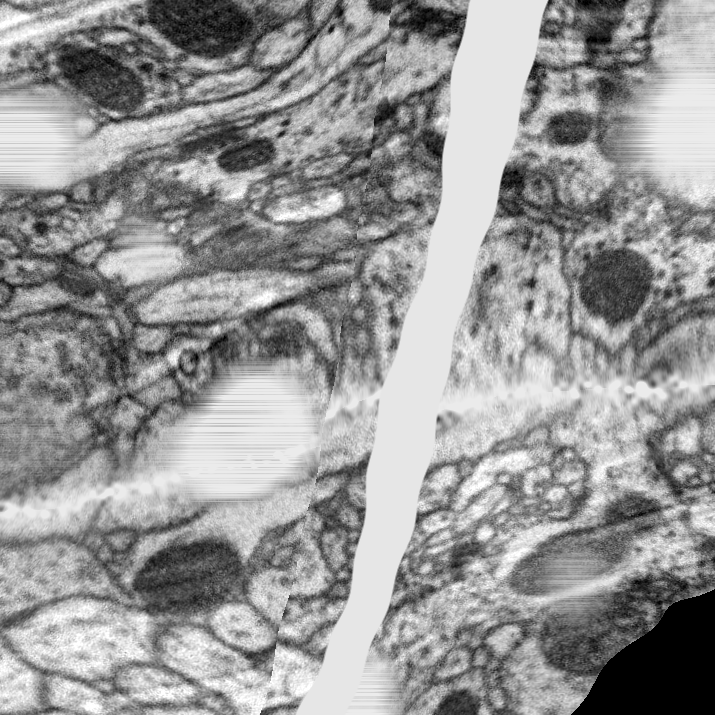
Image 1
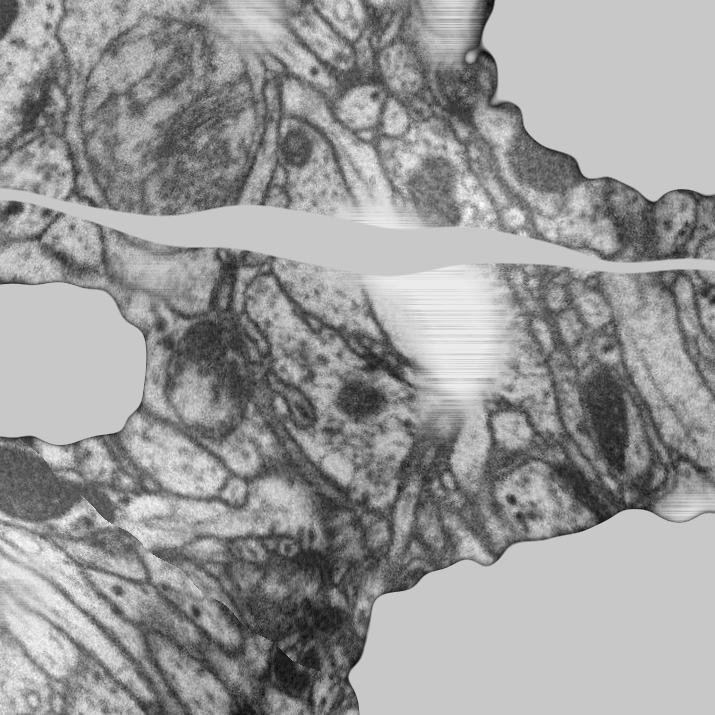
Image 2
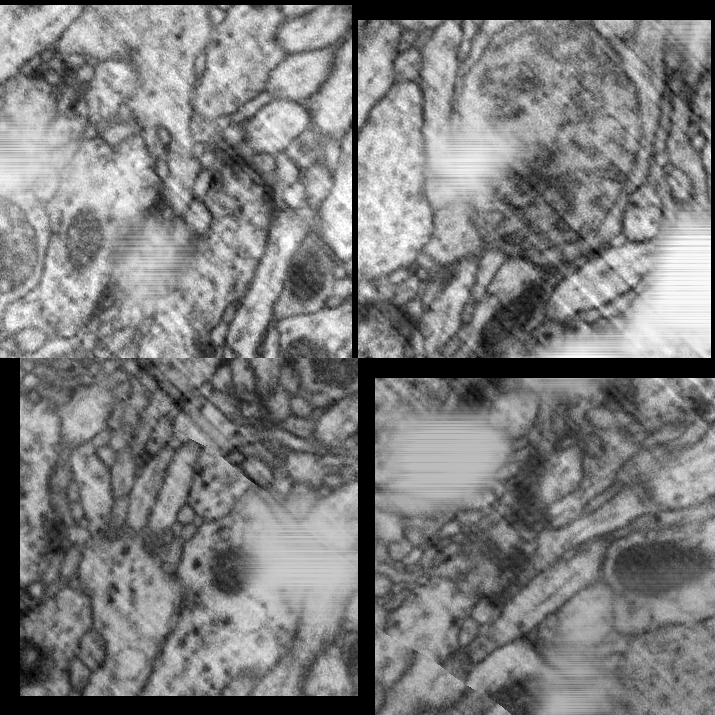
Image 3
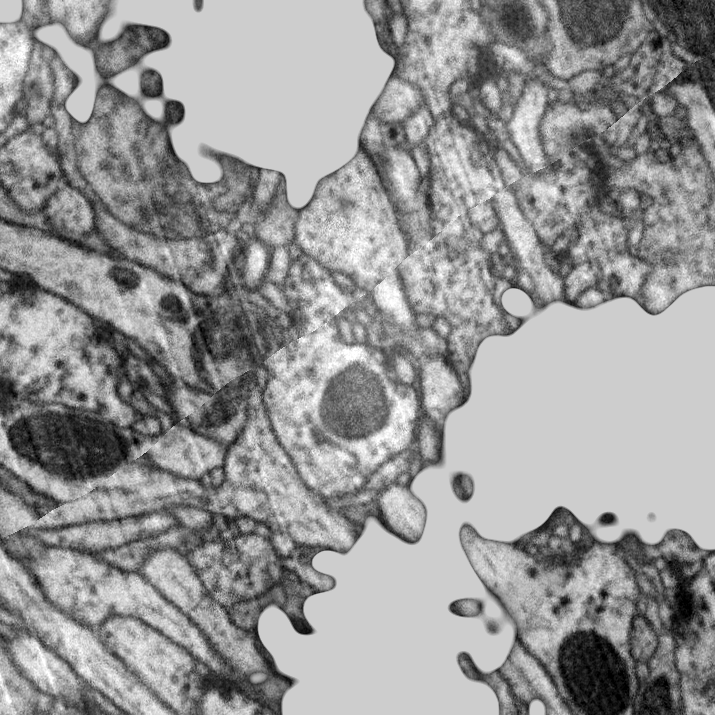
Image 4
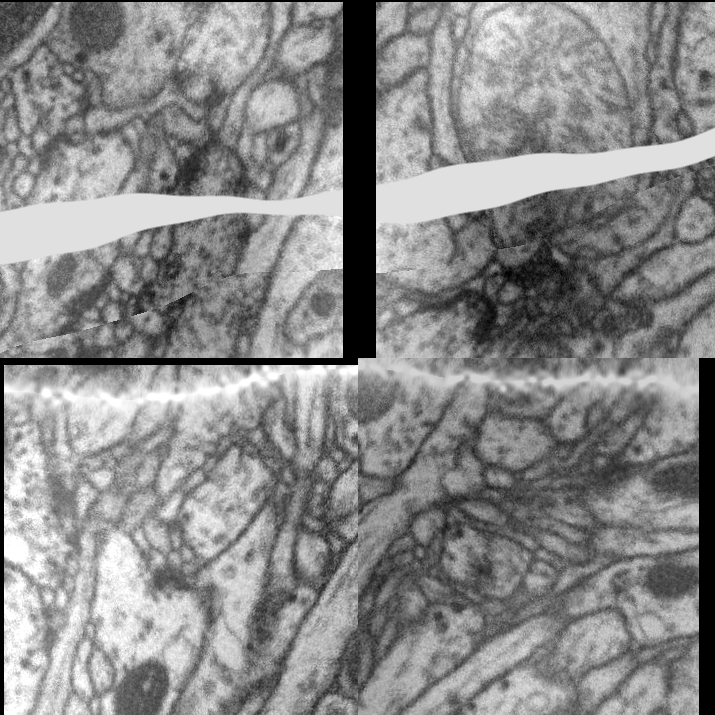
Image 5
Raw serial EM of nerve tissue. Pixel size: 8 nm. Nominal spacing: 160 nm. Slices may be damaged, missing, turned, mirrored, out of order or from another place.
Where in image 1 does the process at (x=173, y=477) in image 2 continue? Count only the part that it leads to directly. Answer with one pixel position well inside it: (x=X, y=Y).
(x=300, y=206)

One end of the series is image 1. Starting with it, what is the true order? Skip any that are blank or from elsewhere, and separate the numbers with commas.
1, 3, 5, 4, 2

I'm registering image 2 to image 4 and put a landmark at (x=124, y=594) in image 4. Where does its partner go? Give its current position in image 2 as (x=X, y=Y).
(x=147, y=604)

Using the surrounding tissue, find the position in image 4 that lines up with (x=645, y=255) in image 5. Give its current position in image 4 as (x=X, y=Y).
(x=123, y=234)

